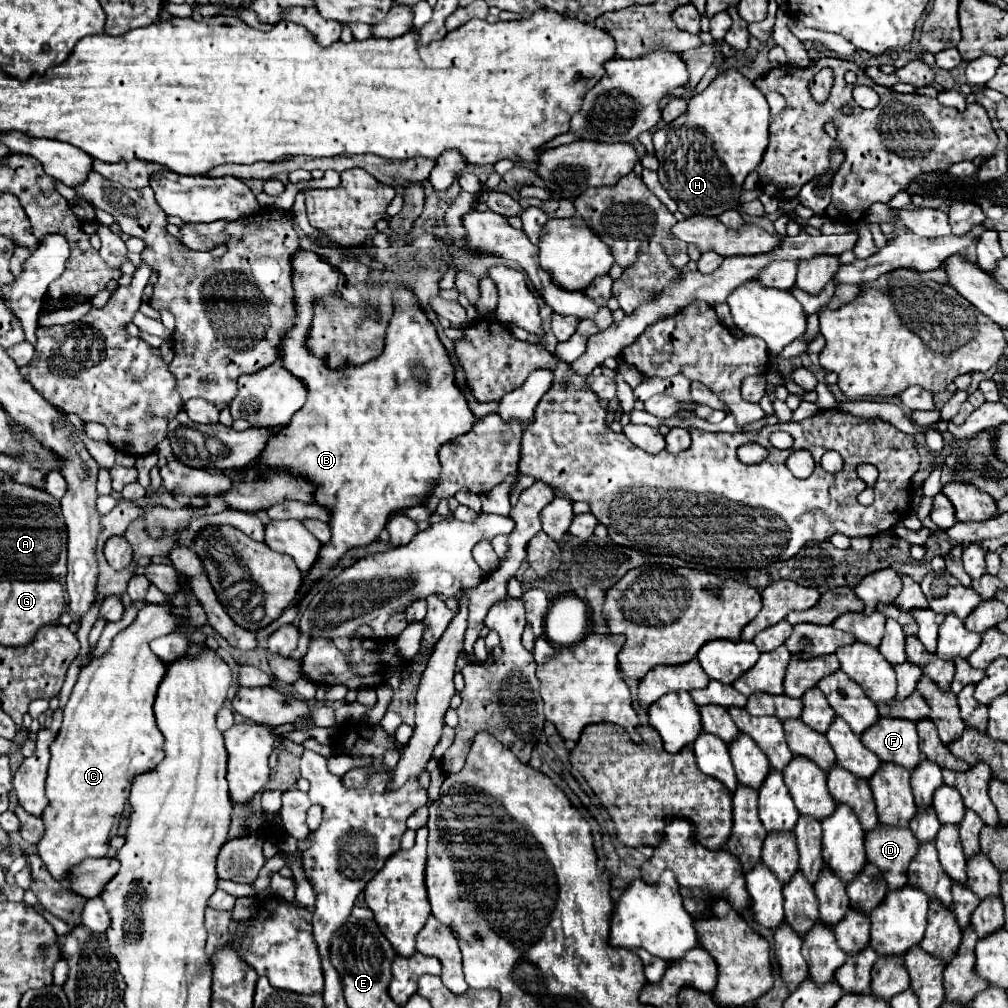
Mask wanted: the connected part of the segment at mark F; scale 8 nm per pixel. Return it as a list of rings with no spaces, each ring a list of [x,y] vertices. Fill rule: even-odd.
[[[881,717],[879,725],[867,729],[861,741],[883,763],[895,763],[909,771],[923,759],[919,753],[917,729],[915,725],[907,725],[907,721],[887,721]]]

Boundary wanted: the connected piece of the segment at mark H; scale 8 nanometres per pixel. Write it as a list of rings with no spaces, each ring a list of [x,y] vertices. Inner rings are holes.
[[[729,69],[725,75],[717,75],[715,81],[699,95],[689,99],[689,109],[671,125],[663,125],[653,133],[655,155],[659,159],[659,181],[669,193],[669,197],[679,205],[685,217],[705,215],[717,217],[727,209],[735,209],[741,197],[741,187],[745,177],[755,171],[763,159],[769,145],[769,105],[763,93],[745,79],[737,69]]]

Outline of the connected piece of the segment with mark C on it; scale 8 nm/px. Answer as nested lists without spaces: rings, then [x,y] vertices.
[[[181,583],[181,591],[187,595],[189,615],[181,619],[171,613],[173,595],[163,603],[145,605],[137,619],[115,635],[111,647],[81,669],[69,703],[63,709],[63,725],[51,745],[47,777],[49,807],[41,817],[45,835],[37,849],[49,873],[65,887],[69,887],[69,879],[65,877],[69,869],[83,859],[103,857],[107,853],[109,841],[117,835],[133,779],[153,771],[165,757],[163,735],[153,715],[153,701],[167,673],[167,663],[151,651],[149,641],[175,633],[179,627],[201,629],[207,623],[205,611],[191,593],[189,583]]]

